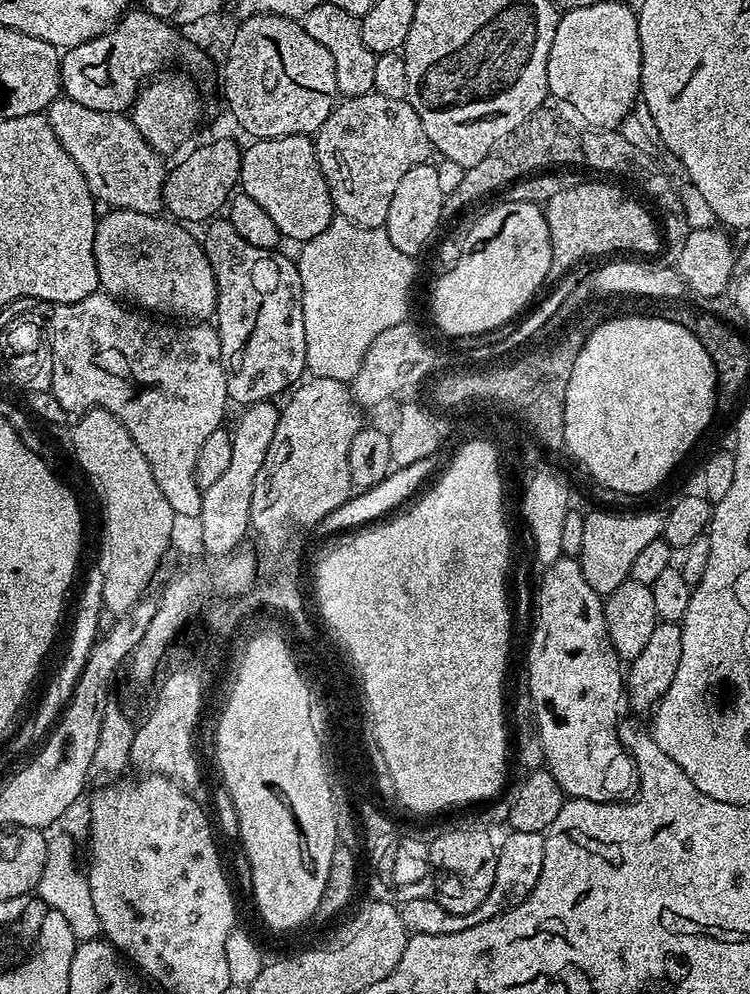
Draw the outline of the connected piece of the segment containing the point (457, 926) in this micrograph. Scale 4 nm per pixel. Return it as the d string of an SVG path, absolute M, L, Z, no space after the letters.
M509 831L507 835L508 837L504 841L501 839L498 844L494 886L490 886L490 894L486 894L486 898L482 902L482 906L478 906L478 910L470 910L470 914L465 916L452 916L436 899L428 898L427 900L421 895L413 900L403 901L399 905L404 929L414 936L454 934L458 930L478 926L482 921L494 918L499 912L506 912L525 900L534 890L534 886L542 874L545 833Z

